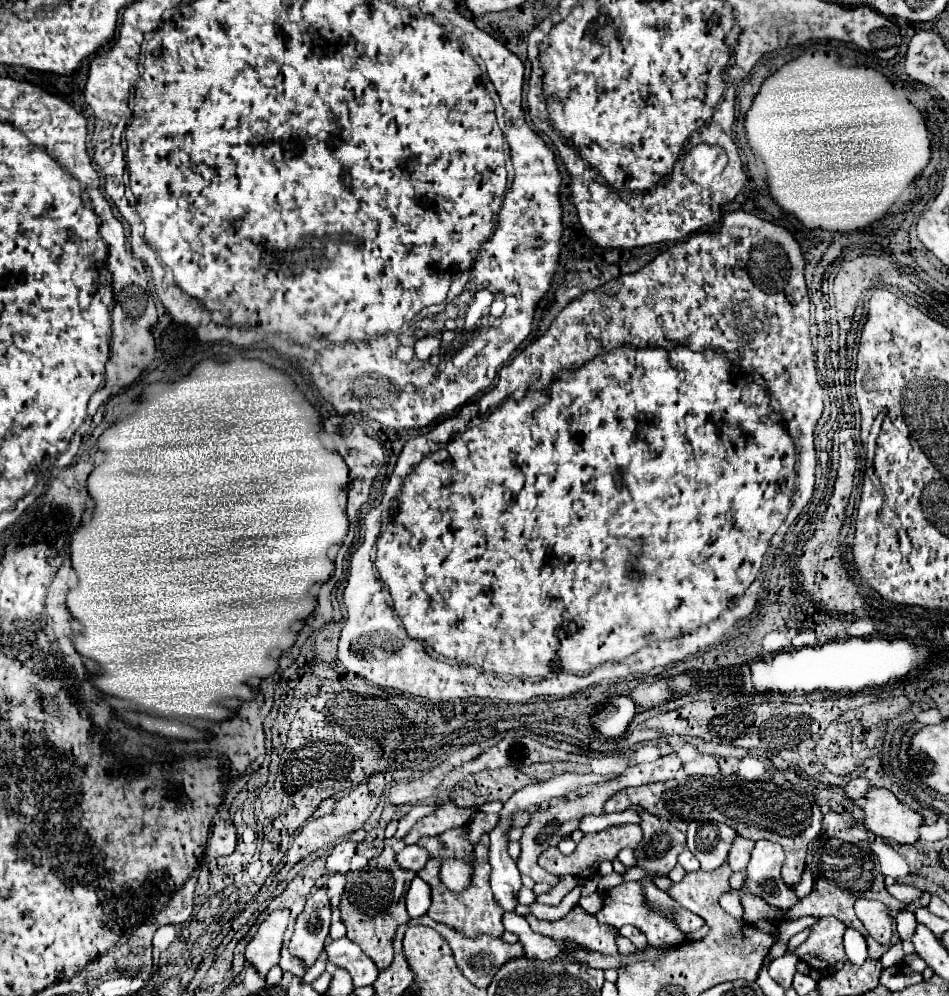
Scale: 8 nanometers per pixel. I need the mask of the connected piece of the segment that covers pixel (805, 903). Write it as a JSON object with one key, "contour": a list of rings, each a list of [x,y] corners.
{"contour":[[[852,818],[852,820],[848,820],[848,822],[844,824],[844,828],[834,828],[834,840],[832,840],[830,836],[828,836],[828,838],[826,838],[826,836],[818,836],[816,840],[812,840],[812,842],[808,844],[808,856],[812,856],[812,866],[824,866],[824,876],[820,876],[820,878],[814,882],[814,890],[812,890],[804,900],[800,900],[800,904],[796,904],[796,908],[792,908],[790,912],[780,912],[780,908],[770,908],[770,904],[764,904],[764,900],[760,900],[760,898],[756,898],[756,896],[750,896],[748,892],[742,892],[744,920],[748,920],[748,922],[752,920],[752,924],[754,924],[754,922],[758,922],[758,920],[762,920],[762,918],[766,918],[766,920],[774,920],[774,918],[790,918],[790,920],[796,920],[796,918],[800,918],[800,916],[816,916],[816,918],[834,916],[834,918],[842,920],[848,928],[856,928],[858,932],[862,932],[864,938],[866,938],[866,942],[868,942],[868,956],[874,958],[874,960],[878,960],[878,958],[890,948],[890,944],[888,944],[888,946],[882,946],[882,944],[878,944],[876,940],[872,940],[872,938],[866,934],[866,928],[862,926],[862,922],[860,922],[860,920],[856,918],[856,914],[854,914],[854,902],[856,902],[858,898],[872,898],[872,900],[882,900],[882,898],[886,898],[886,904],[890,906],[892,916],[896,916],[900,910],[910,910],[910,912],[914,912],[914,910],[920,908],[920,906],[928,906],[930,894],[924,894],[920,900],[916,900],[916,902],[912,902],[912,904],[900,904],[892,894],[886,892],[884,874],[880,872],[878,858],[870,852],[870,844],[868,844],[868,842],[860,844],[860,850],[858,850],[858,852],[852,852],[852,856],[850,856],[850,852],[846,854],[846,852],[838,850],[838,848],[836,848],[836,844],[840,844],[838,834],[852,830],[854,824],[856,824],[856,820]]]}

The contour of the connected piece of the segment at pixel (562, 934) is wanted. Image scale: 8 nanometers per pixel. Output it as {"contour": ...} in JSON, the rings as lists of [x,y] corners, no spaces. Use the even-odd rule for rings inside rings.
{"contour":[[[574,906],[562,920],[544,922],[536,916],[526,916],[528,924],[534,932],[541,932],[544,936],[558,940],[558,942],[576,942],[586,952],[600,952],[600,954],[616,954],[614,944],[614,930],[612,928],[598,928],[598,920],[584,912],[580,906]]]}

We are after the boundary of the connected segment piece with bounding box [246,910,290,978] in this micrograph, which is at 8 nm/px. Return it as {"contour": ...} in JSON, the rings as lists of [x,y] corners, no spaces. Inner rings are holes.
{"contour":[[[274,910],[246,946],[246,960],[252,960],[252,964],[256,962],[254,966],[262,978],[266,978],[266,972],[280,962],[280,946],[288,926],[288,914],[288,910]],[[260,960],[264,960],[264,964]]]}

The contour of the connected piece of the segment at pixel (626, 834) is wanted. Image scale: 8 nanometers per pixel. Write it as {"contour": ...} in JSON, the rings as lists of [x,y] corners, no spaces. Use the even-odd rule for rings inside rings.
{"contour":[[[628,824],[628,826],[612,826],[612,828],[606,828],[604,832],[598,832],[598,834],[584,834],[584,838],[578,842],[574,854],[570,856],[564,856],[558,848],[548,848],[542,856],[540,856],[540,866],[546,868],[548,872],[552,874],[572,874],[576,878],[590,878],[590,876],[596,876],[598,874],[598,866],[602,860],[614,860],[616,854],[622,850],[622,848],[636,848],[642,840],[642,830],[640,826],[636,824]]]}

